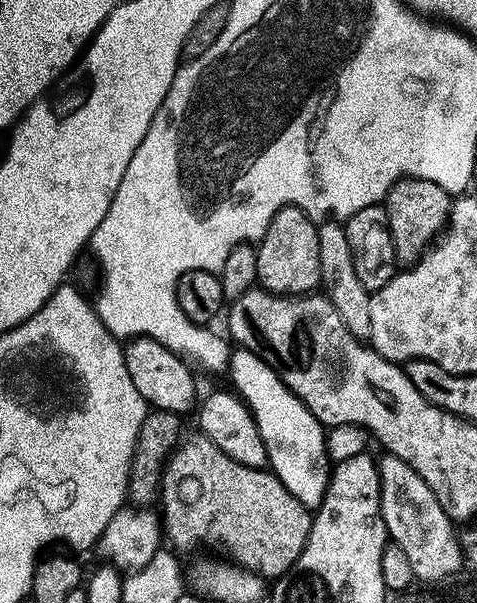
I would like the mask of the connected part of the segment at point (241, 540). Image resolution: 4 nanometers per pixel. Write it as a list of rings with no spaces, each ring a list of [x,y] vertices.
[[[203,433],[196,434],[186,434],[180,440],[161,474],[159,514],[168,546],[178,552],[189,551],[200,539],[214,539],[233,554],[230,555],[232,562],[246,571],[254,571],[269,581],[280,579],[295,565],[299,553],[303,553],[307,545],[307,537],[313,528],[310,508],[298,501],[272,470],[243,465],[227,457],[227,453],[223,453],[223,449],[219,449],[219,445],[212,443]]]

